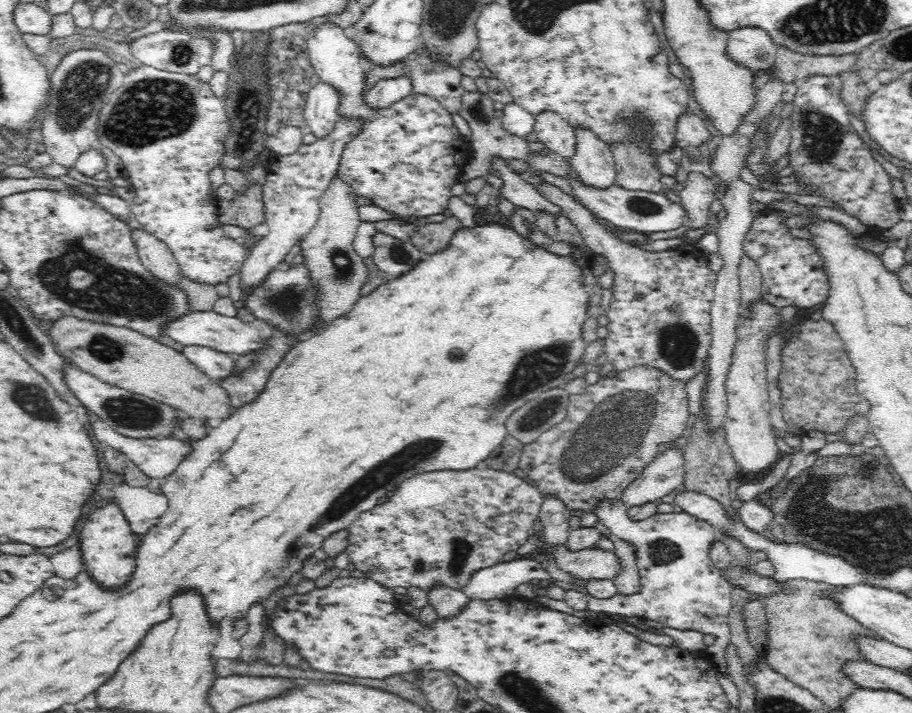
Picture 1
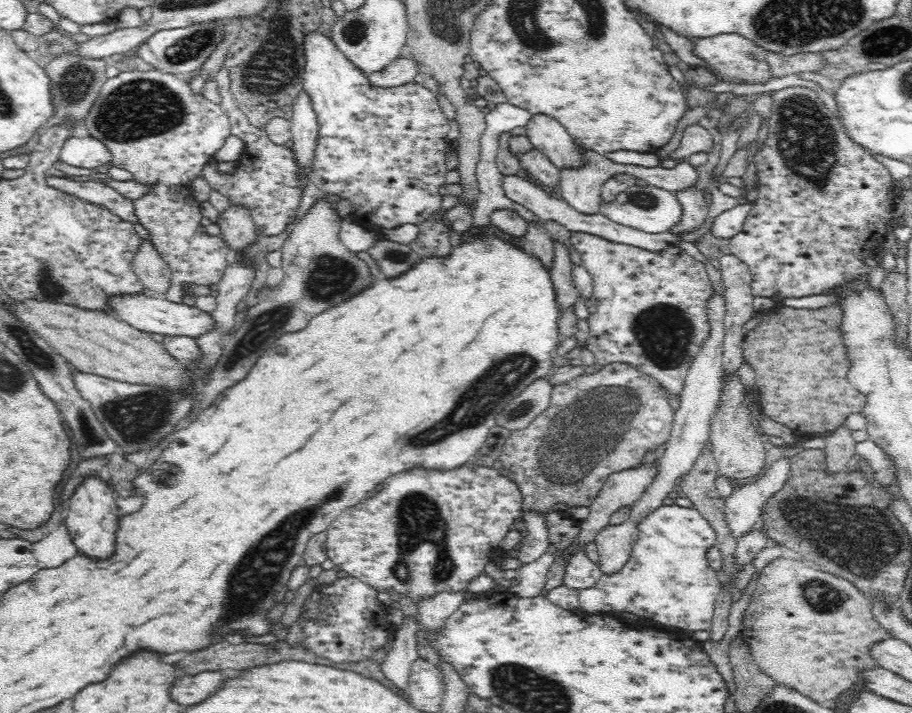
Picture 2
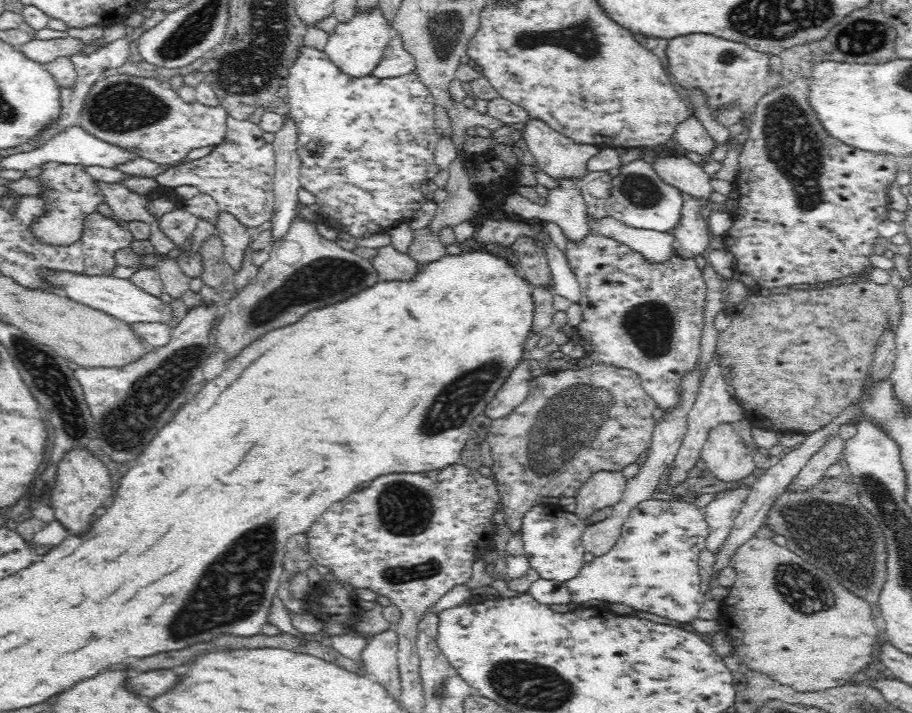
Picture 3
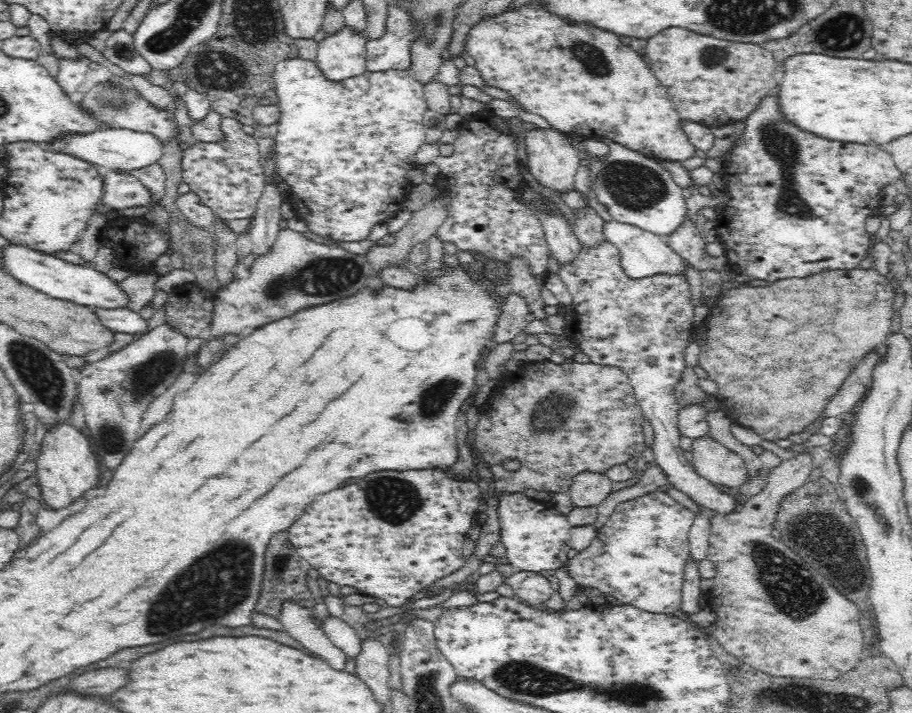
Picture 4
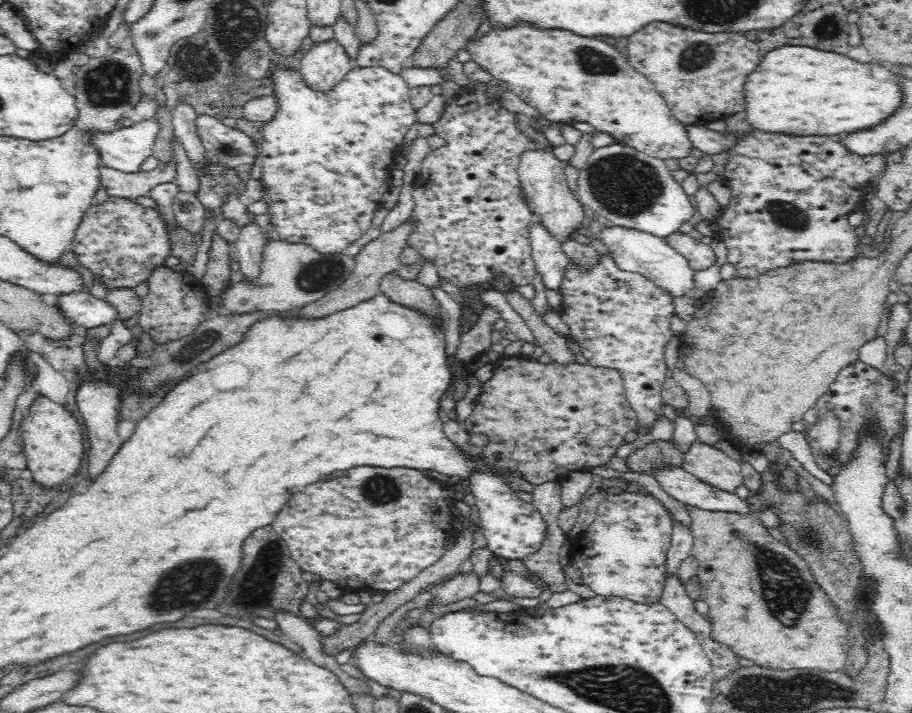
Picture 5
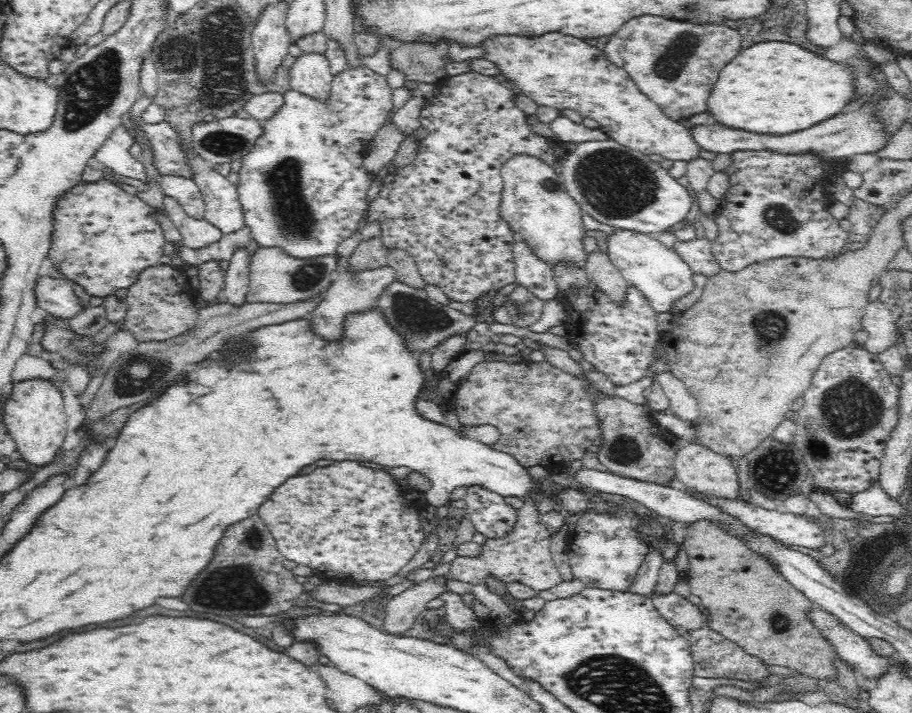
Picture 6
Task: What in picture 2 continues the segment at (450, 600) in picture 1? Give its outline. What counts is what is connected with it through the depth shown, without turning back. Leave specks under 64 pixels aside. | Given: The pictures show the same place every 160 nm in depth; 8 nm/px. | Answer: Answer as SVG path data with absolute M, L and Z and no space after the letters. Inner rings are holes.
M440 592L417 602L418 622L428 634L440 632L445 620L464 602L463 592Z

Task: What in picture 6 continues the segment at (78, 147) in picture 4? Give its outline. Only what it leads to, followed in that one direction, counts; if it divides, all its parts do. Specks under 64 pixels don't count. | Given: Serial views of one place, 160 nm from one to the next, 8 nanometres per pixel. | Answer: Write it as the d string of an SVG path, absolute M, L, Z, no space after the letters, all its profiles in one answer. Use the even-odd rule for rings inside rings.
M116 127L109 137L93 152L94 163L98 167L106 166L114 173L128 178L136 178L142 184L152 184L146 175L146 168L130 155L134 144L132 137L121 127Z

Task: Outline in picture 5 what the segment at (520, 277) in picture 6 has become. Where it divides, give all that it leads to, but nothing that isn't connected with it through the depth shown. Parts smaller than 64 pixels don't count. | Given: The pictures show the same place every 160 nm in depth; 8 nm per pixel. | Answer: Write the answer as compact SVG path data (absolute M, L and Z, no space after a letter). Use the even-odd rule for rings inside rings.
M535 222L528 231L531 259L536 275L540 277L544 289L559 292L570 264L561 251L562 241L552 238Z

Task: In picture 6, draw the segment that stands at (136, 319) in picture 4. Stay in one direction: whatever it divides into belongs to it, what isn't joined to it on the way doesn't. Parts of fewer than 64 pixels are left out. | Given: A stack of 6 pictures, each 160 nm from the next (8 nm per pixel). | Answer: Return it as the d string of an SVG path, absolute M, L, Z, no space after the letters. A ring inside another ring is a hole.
M38 276L34 282L34 296L39 309L54 317L68 320L80 314L86 306L82 305L72 289L72 284L50 276Z

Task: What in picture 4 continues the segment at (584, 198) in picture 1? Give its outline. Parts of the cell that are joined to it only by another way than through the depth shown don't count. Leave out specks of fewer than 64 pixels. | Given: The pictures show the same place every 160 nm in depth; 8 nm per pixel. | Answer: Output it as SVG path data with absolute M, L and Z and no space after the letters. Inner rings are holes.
M608 142L602 170L597 173L591 188L600 204L612 215L614 221L631 224L654 234L672 234L688 217L688 207L682 188L674 182L670 169L664 168L659 159L650 159L640 151Z

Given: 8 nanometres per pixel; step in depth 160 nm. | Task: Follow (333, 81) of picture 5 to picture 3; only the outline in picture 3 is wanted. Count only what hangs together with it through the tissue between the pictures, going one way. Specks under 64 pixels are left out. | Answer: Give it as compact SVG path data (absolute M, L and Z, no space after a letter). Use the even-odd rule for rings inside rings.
M374 8L368 14L355 14L346 24L338 23L329 33L328 42L324 46L323 54L334 63L342 74L354 78L369 76L382 56L387 40L392 36L393 29L387 26L381 12Z

